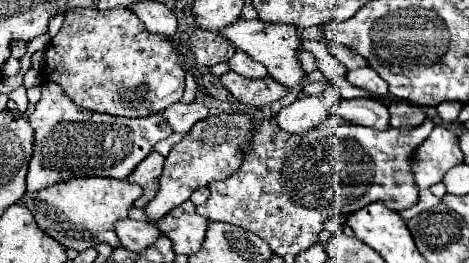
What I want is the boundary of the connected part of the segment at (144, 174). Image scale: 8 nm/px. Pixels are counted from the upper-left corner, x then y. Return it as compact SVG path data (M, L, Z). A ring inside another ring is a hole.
M151 152L143 162L139 162L137 164L137 168L129 174L129 182L135 182L135 184L139 184L141 188L143 188L143 196L141 198L137 198L135 200L135 208L143 208L149 200L153 200L155 198L155 190L151 188L155 182L157 182L157 178L161 176L161 170L163 170L163 156L159 154L159 152Z

